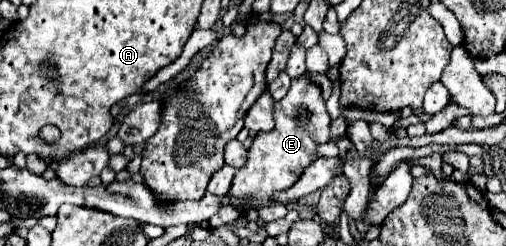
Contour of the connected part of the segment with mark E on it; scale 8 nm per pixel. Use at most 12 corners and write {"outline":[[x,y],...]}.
{"outline":[[304,73],[274,105],[230,195],[270,205],[330,141],[320,87]]}

